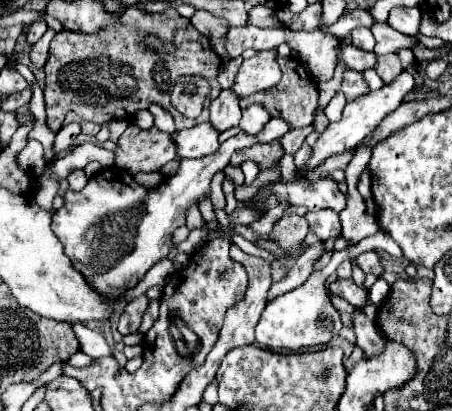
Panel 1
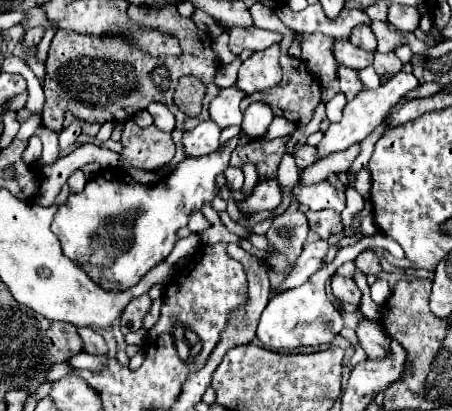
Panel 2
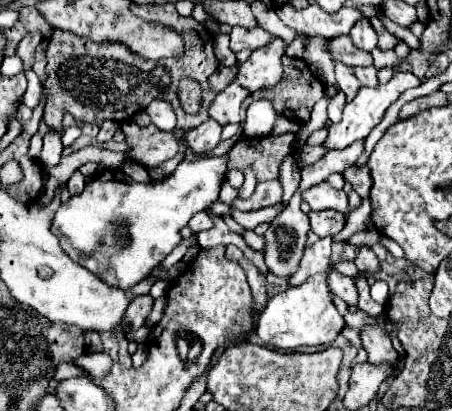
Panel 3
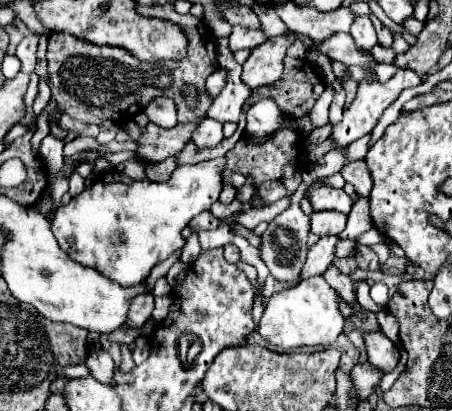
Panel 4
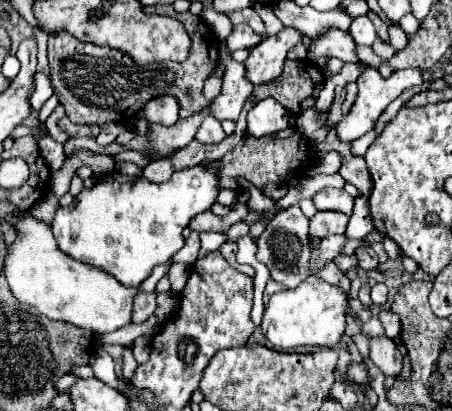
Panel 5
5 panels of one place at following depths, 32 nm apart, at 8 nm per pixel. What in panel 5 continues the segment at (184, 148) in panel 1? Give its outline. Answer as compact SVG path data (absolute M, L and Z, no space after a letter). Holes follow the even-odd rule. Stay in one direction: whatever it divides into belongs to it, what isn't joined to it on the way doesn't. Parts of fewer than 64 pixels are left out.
M212 116L202 122L202 126L198 128L198 134L196 134L196 138L198 138L202 144L216 144L216 142L220 142L224 136L226 136L226 134L224 134L220 122L218 122L216 118L212 118Z

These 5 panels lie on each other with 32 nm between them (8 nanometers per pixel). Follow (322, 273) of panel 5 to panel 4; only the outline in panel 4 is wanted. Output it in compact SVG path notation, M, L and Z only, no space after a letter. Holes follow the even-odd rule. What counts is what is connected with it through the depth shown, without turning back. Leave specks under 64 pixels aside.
M330 264L322 276L324 276L324 280L326 280L332 288L336 288L336 290L340 292L340 296L344 298L344 302L352 304L352 302L356 300L356 294L354 294L354 286L352 286L350 276L342 274L334 264Z

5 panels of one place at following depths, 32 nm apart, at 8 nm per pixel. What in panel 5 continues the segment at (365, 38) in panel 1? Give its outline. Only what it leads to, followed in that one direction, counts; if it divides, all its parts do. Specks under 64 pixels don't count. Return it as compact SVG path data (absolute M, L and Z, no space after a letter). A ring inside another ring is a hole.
M368 16L354 18L352 26L350 26L350 34L352 34L352 38L354 38L356 44L372 46L372 42L376 40L376 30L374 30L374 24L370 22Z

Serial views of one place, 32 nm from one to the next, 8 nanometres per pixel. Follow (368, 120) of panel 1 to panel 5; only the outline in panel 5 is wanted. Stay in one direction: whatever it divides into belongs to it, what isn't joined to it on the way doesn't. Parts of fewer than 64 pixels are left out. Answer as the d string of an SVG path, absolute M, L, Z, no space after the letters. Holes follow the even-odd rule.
M366 68L360 78L356 80L358 82L358 98L350 110L350 114L338 124L338 136L344 140L344 142L352 142L356 138L360 138L362 134L366 134L368 130L372 130L376 126L376 120L378 116L386 110L386 106L390 102L394 102L402 92L410 88L410 86L418 86L422 84L422 70L420 68L406 68L395 71L391 77L382 78L378 70L374 68Z

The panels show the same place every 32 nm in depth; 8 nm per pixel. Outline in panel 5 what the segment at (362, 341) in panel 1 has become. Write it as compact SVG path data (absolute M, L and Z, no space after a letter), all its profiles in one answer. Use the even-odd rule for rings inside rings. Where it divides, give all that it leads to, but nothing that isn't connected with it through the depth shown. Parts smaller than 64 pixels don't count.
M372 338L370 358L386 376L396 376L402 370L402 354L390 338Z

